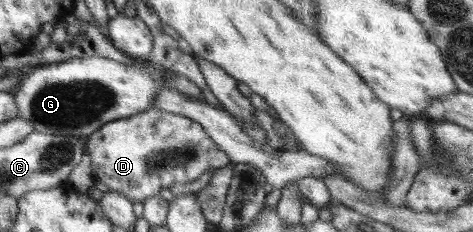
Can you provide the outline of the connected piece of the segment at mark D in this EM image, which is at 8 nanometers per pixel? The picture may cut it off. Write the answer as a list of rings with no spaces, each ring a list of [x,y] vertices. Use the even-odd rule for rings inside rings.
[[[157,107],[112,120],[84,139],[95,180],[123,194],[133,204],[158,196],[162,188],[169,189],[171,184],[195,182],[208,170],[230,162],[198,122]]]

